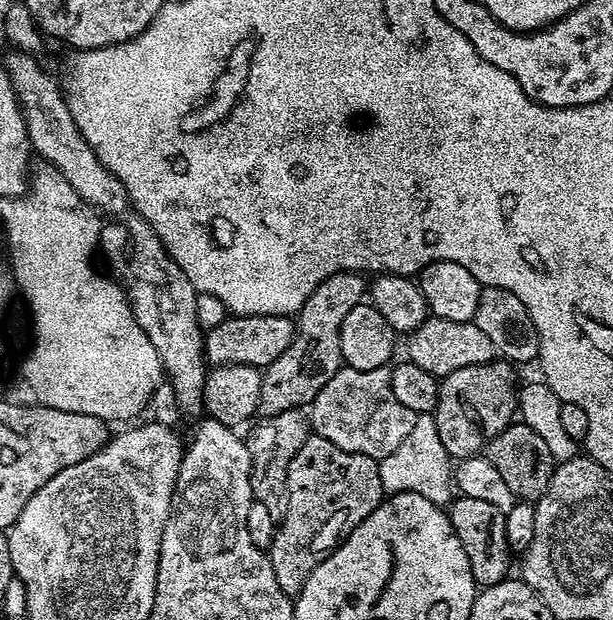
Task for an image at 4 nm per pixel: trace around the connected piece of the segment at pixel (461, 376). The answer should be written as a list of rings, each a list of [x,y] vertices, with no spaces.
[[[496,359],[473,367],[461,367],[461,371],[453,371],[440,380],[433,416],[437,435],[441,435],[441,444],[448,457],[462,459],[482,454],[487,442],[516,420],[519,389],[511,369],[514,369],[512,362]]]

